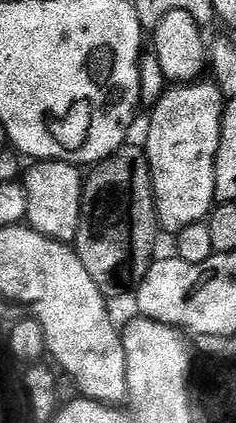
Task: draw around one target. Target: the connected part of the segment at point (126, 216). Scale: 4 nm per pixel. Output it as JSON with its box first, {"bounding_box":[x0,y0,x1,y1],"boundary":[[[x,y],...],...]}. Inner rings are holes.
{"bounding_box":[74,155,136,298],"boundary":[[[110,155],[105,161],[99,161],[97,165],[91,166],[90,172],[84,177],[84,198],[82,199],[82,211],[80,212],[80,230],[74,242],[74,248],[78,259],[82,259],[82,267],[98,283],[98,287],[103,291],[105,298],[120,297],[123,293],[131,294],[134,291],[134,271],[132,265],[136,263],[134,259],[134,249],[132,249],[132,199],[130,199],[130,189],[128,187],[128,161],[126,165],[120,163],[118,155]]]}

